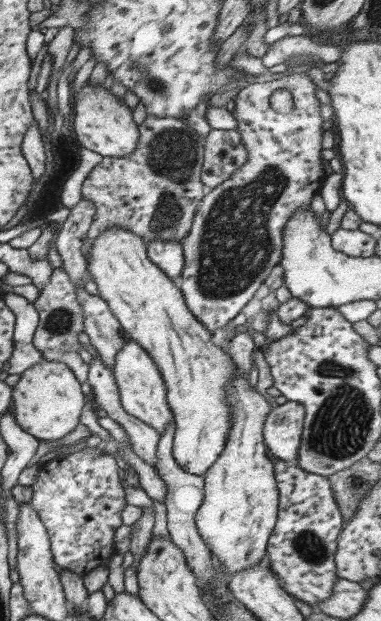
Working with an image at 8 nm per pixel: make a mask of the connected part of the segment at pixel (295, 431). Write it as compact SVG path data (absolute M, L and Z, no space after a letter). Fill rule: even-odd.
M288 401L272 408L267 416L264 440L270 453L280 460L293 461L298 456L305 412L299 402Z

